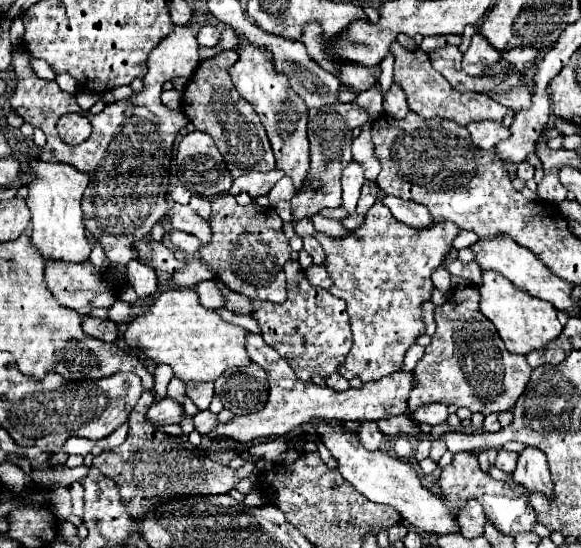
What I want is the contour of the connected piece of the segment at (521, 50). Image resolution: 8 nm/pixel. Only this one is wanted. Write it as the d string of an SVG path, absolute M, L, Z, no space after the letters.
M517 47L515 51L501 51L501 59L507 59L507 63L511 63L515 67L533 61L537 55L539 55L539 51L531 49L531 47Z

